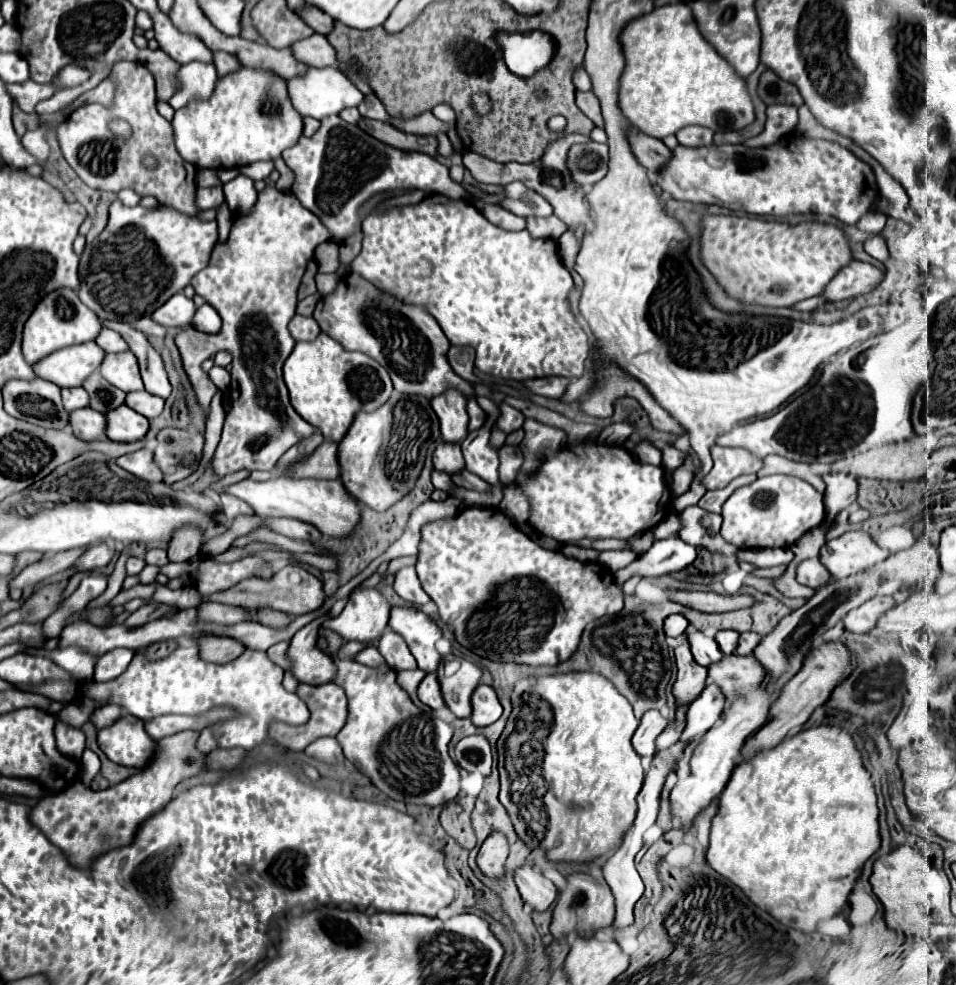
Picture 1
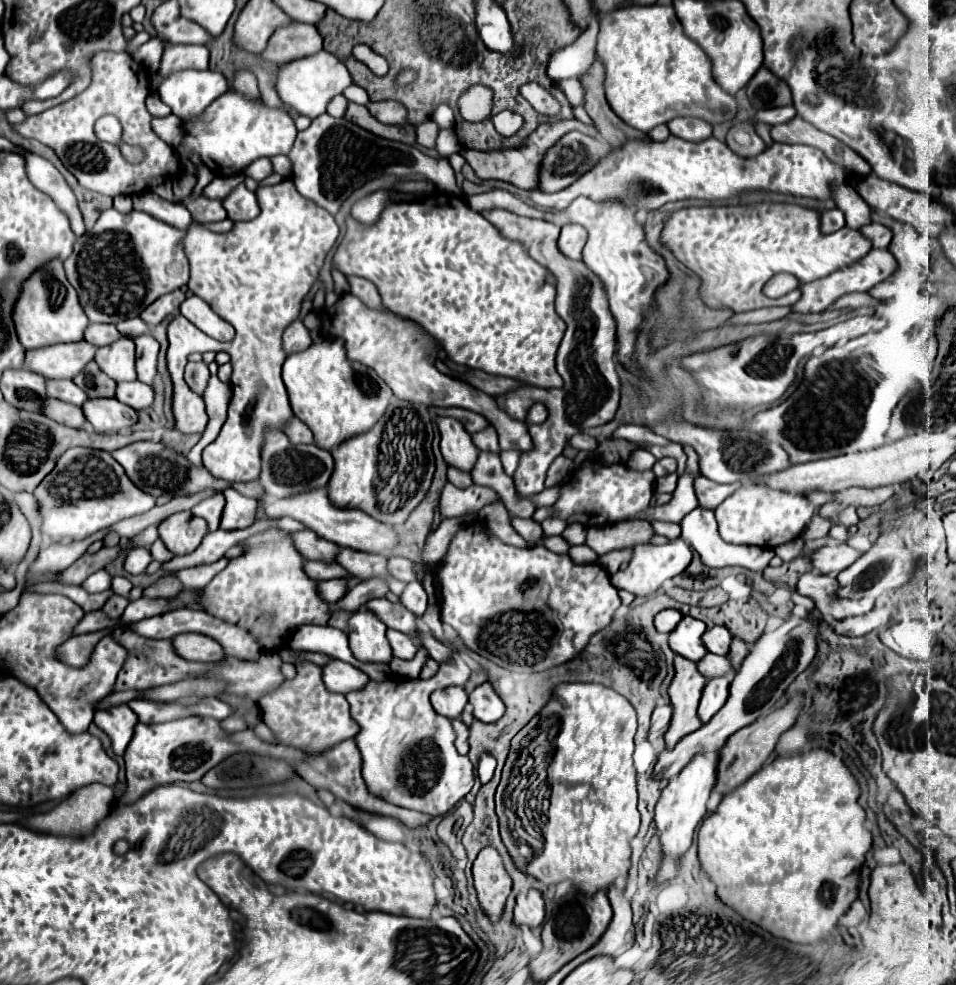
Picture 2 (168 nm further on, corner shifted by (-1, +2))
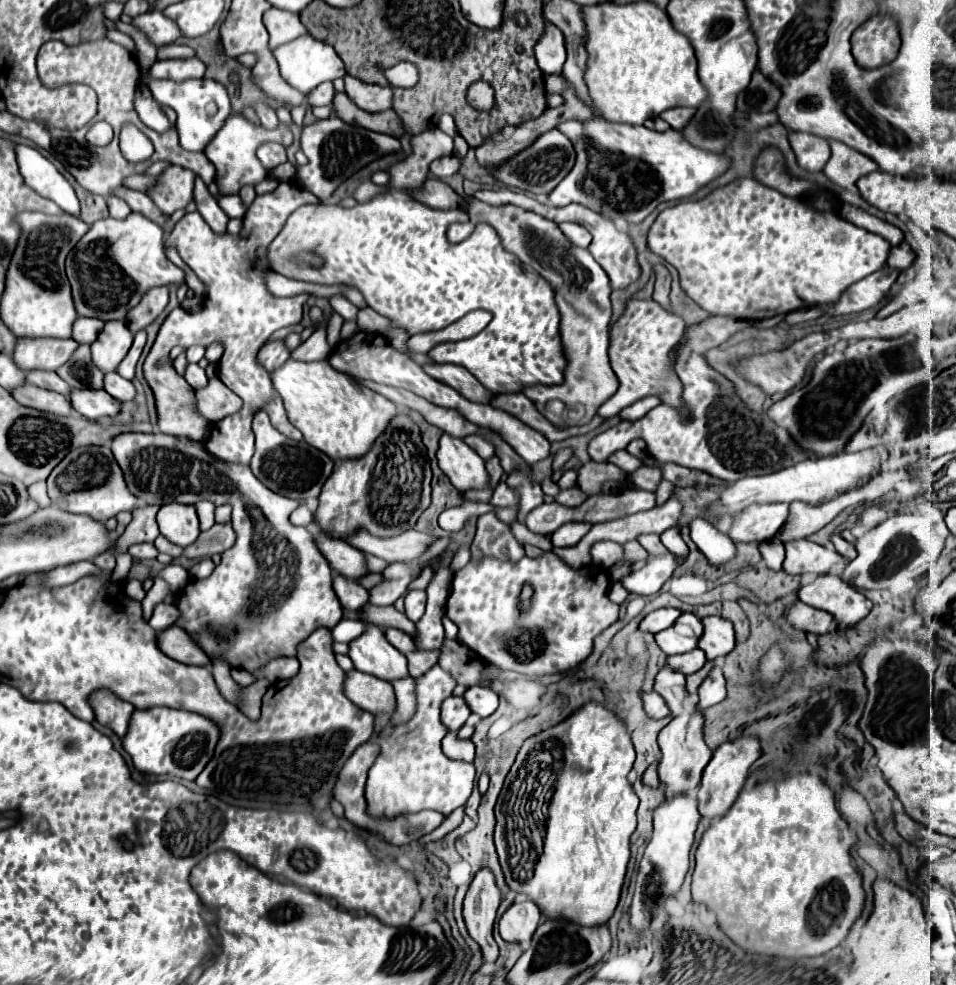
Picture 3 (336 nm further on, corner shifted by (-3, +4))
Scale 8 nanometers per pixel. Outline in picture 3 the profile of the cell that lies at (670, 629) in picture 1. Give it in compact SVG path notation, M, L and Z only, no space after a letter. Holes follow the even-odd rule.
M664 607L664 609L656 609L652 613L648 613L642 623L640 623L640 629L642 631L648 631L648 633L660 633L664 629L668 629L682 613L678 609L672 609L672 607Z

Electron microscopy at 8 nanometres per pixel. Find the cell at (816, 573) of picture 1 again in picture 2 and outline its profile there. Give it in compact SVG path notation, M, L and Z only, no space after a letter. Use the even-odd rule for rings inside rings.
M814 571L804 573L798 581L798 593L804 597L810 597L816 605L816 609L824 617L834 617L834 619L846 619L854 615L864 615L868 613L874 603L870 599L838 599L834 591L838 589L838 581L834 575L818 575Z

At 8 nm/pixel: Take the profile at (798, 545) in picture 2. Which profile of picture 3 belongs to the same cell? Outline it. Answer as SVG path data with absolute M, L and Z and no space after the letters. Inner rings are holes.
M796 539L786 543L786 561L784 561L786 573L826 575L840 561L844 561L844 557L838 551L826 549L808 539Z

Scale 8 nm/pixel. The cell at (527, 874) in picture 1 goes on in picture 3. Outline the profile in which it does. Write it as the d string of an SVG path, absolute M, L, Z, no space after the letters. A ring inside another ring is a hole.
M516 901L500 919L500 935L506 941L524 943L532 939L538 923L540 923L540 909L534 901Z

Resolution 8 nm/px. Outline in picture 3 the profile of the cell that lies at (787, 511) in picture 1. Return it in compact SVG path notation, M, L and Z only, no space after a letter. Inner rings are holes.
M764 503L750 505L742 513L732 517L732 527L728 537L738 543L764 543L776 537L788 519L788 503Z

